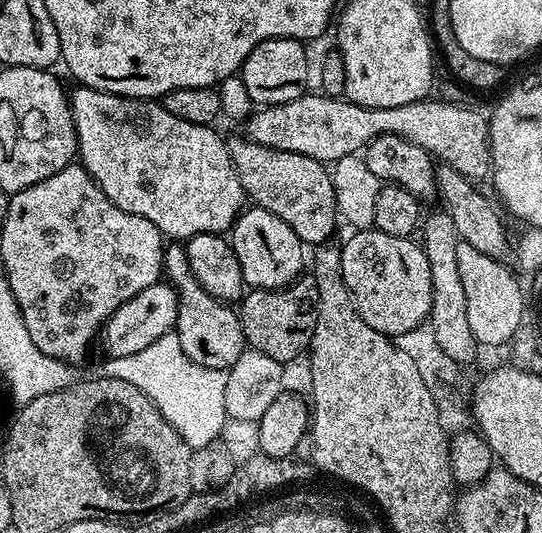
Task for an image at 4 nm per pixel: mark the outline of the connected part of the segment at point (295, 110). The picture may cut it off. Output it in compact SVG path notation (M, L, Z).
M305 94L293 102L284 104L268 104L252 111L245 121L247 139L261 146L269 146L273 150L289 150L293 154L305 154L314 160L334 162L362 153L367 144L381 134L397 134L397 138L405 138L413 142L413 146L421 146L421 150L428 152L439 164L449 165L472 182L486 181L491 175L491 139L487 129L489 120L486 115L482 116L479 108L466 108L438 98L424 98L417 102L409 102L405 106L366 108L338 96L311 95Z

